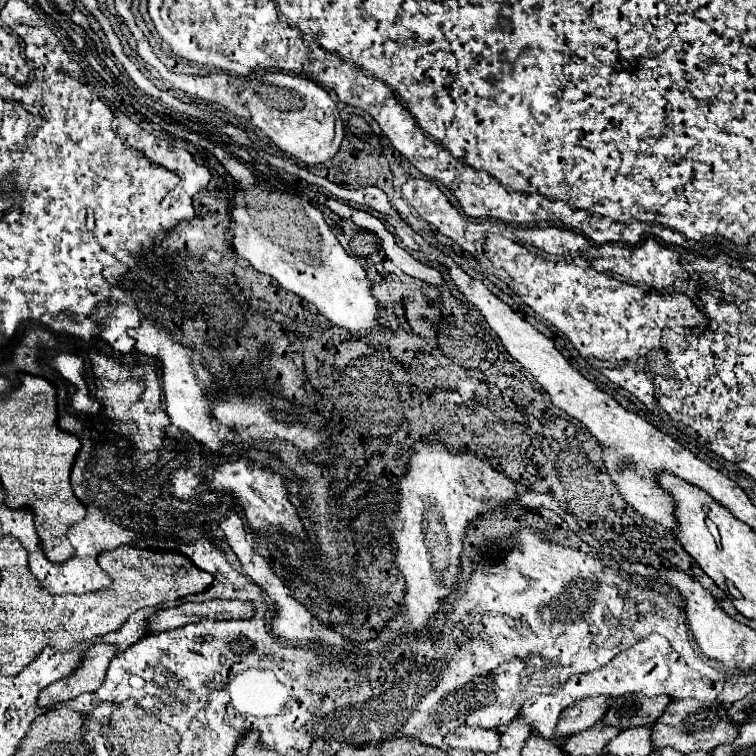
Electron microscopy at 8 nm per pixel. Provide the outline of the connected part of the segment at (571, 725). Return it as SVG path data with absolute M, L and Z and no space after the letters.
M590 696L586 700L578 700L570 708L566 708L558 722L558 736L574 736L590 726L594 726L608 708L608 696Z

